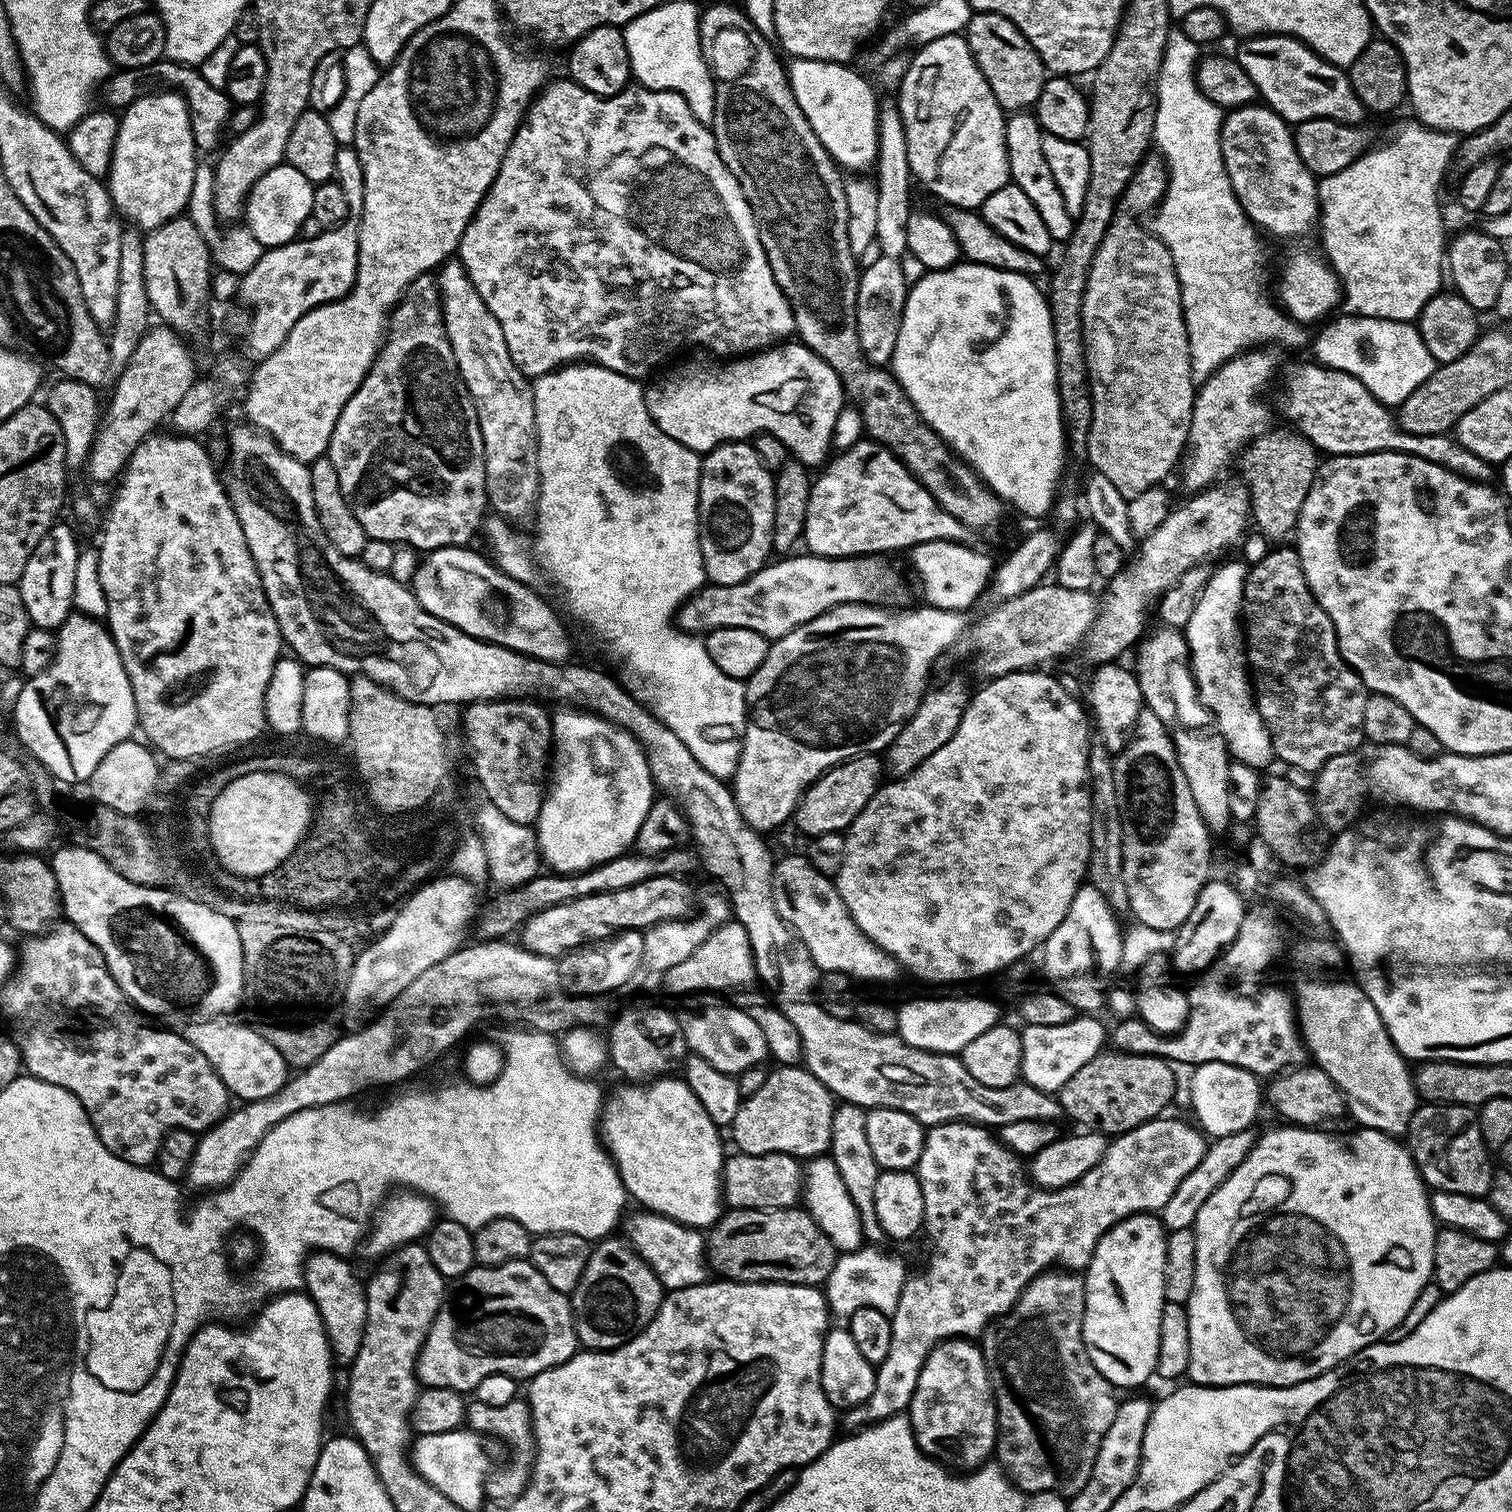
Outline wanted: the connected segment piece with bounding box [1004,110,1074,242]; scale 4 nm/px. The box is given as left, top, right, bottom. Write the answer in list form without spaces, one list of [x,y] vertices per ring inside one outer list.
[[[1031,111],[1013,112],[1007,117],[1004,137],[1008,151],[1008,175],[1011,183],[1017,184],[1022,194],[1026,194],[1030,202],[1034,202],[1034,210],[1038,210],[1042,222],[1046,222],[1046,230],[1052,236],[1053,241],[1067,242],[1072,233],[1074,218],[1066,210],[1066,202],[1058,190],[1058,182],[1054,182],[1054,174],[1050,174],[1046,154],[1042,154],[1040,121]]]

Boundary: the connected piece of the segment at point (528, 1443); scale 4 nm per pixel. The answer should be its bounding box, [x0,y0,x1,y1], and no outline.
[466,1398,536,1502]

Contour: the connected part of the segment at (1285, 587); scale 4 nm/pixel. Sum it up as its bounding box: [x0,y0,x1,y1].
[1243,547,1369,774]

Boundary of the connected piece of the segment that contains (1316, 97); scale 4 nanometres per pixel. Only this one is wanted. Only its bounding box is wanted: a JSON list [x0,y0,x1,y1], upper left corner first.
[1234,36,1366,126]

